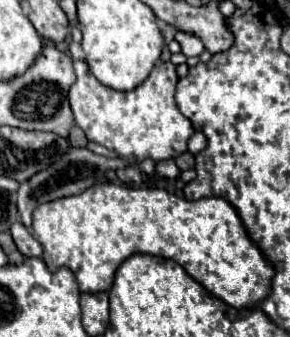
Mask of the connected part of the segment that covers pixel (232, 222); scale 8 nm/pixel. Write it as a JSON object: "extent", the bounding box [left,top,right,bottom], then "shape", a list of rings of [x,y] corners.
{"extent":[32,183,274,307],"shape":[[[98,183],[80,195],[64,197],[40,205],[34,211],[32,235],[44,247],[44,263],[50,271],[68,267],[84,293],[110,291],[114,273],[124,259],[134,253],[148,253],[164,259],[172,259],[186,269],[198,283],[202,283],[212,295],[226,301],[232,307],[260,307],[260,303],[270,295],[270,283],[274,277],[274,267],[262,255],[260,247],[248,237],[248,231],[238,215],[238,211],[222,197],[206,197],[198,201],[188,201],[176,197],[164,189],[136,189],[114,183]]]}

